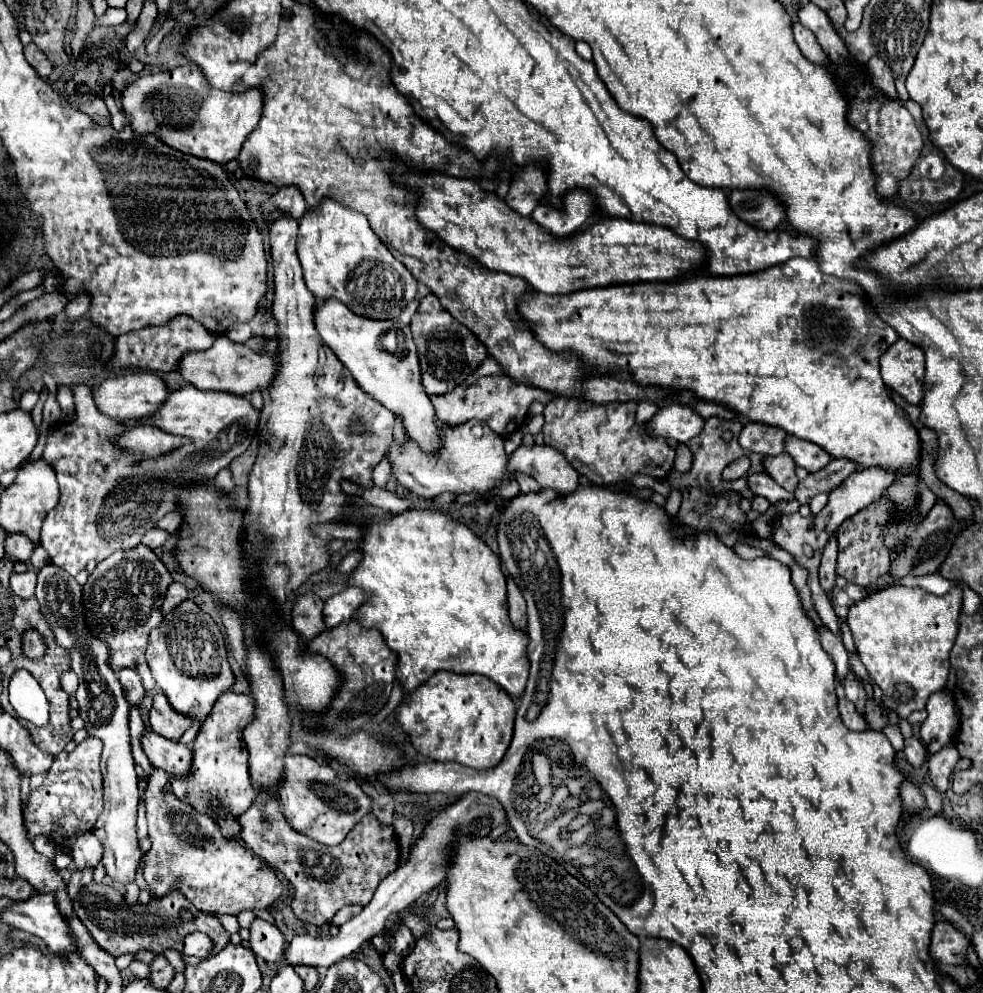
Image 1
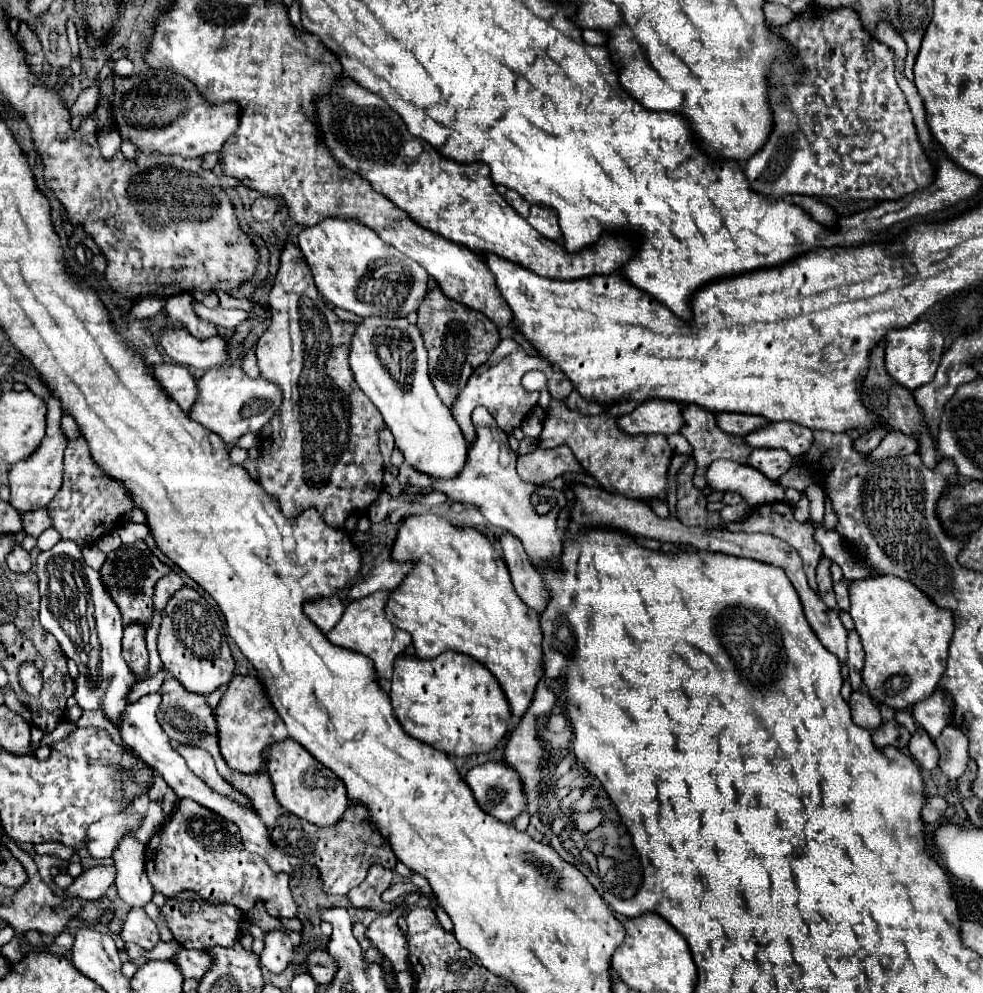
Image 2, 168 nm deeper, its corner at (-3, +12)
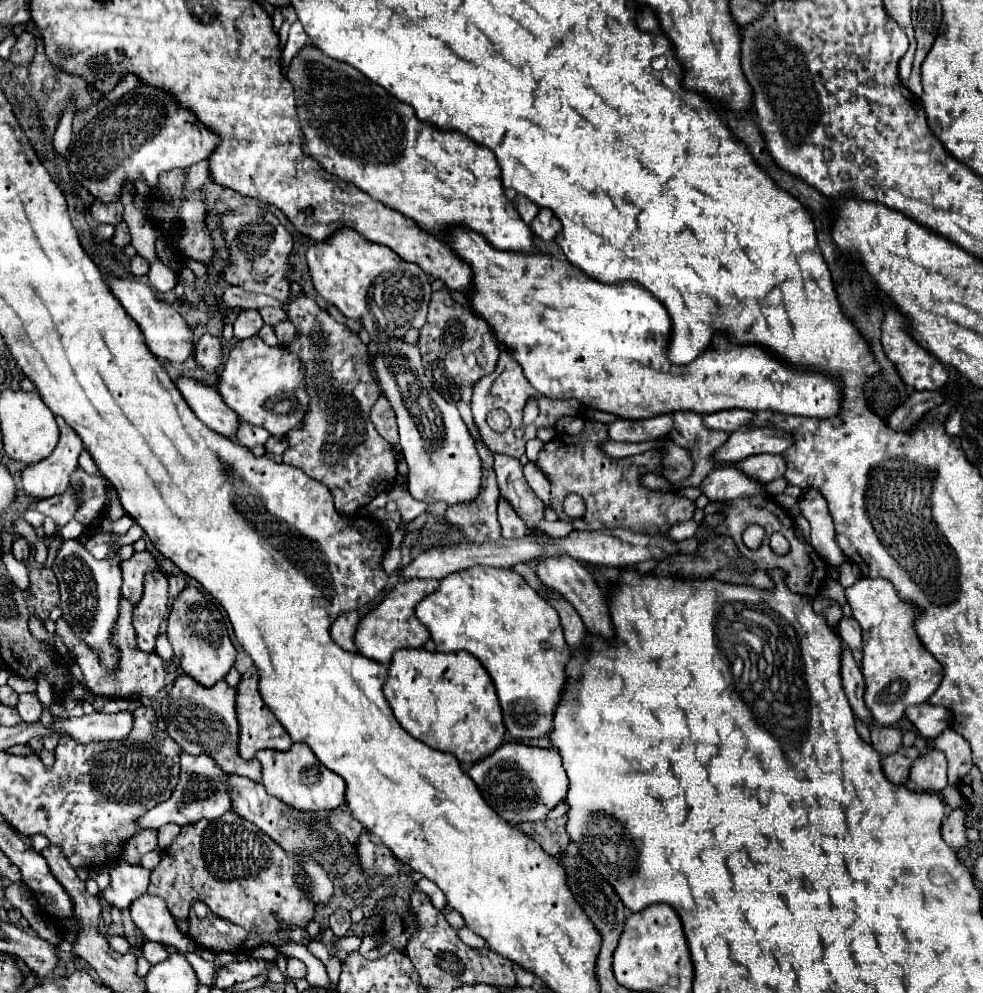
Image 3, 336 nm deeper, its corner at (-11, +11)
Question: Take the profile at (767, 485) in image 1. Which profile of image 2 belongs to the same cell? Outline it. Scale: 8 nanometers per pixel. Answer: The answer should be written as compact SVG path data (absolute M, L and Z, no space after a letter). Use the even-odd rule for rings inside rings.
M715 461L709 467L707 483L717 491L739 491L749 505L765 505L785 499L785 487L769 481L761 471L751 465L735 461Z

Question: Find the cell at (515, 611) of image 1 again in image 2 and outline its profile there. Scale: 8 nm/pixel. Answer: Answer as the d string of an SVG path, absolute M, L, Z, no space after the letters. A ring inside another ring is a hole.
M505 533L501 535L501 547L503 547L503 557L507 563L511 581L515 585L515 591L519 593L519 597L527 607L541 613L547 605L549 595L541 585L539 573L533 569L529 557L525 555L521 541L515 535Z

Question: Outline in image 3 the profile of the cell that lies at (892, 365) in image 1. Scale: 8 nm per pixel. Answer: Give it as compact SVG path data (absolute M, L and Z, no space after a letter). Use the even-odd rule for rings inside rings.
M889 308L889 310L885 312L883 324L881 324L881 332L883 332L881 344L883 344L883 350L885 350L887 358L895 364L901 380L903 380L909 388L913 388L913 390L939 390L939 388L943 388L945 382L947 382L947 378L949 378L949 370L947 370L941 362L937 362L929 352L925 352L923 346L919 346L919 344L909 336L909 332L907 332L905 328L907 328L907 326L905 326L905 320L903 320L897 312L893 312L893 310Z

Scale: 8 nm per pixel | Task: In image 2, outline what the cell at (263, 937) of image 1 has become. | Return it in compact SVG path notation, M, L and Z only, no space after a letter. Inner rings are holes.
M283 929L265 931L265 947L261 951L261 965L273 973L281 973L293 959L293 943Z

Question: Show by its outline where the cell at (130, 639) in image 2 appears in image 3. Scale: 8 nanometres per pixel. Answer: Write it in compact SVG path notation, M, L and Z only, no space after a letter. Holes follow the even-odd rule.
M161 570L145 574L145 592L137 608L133 610L133 626L137 630L137 644L143 652L155 650L155 636L161 620L167 616L167 576Z

